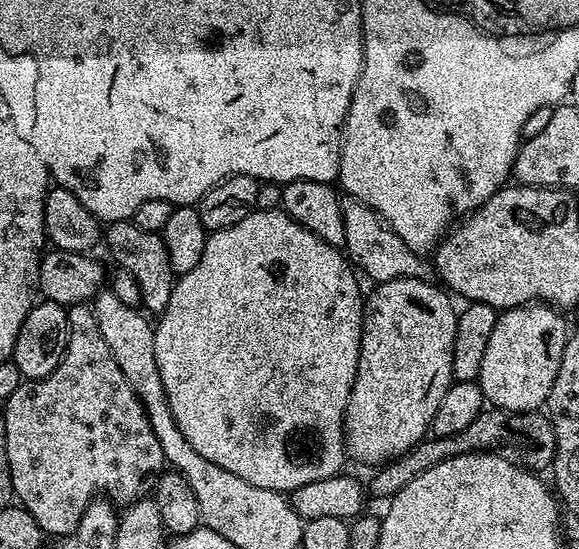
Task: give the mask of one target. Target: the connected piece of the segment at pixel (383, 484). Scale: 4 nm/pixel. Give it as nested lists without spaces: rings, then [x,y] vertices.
[[[489,406],[479,414],[479,418],[475,418],[475,422],[468,424],[464,430],[459,430],[459,434],[430,435],[420,440],[411,450],[390,460],[388,464],[380,465],[374,471],[377,473],[370,478],[369,484],[367,480],[367,492],[370,497],[378,496],[382,502],[388,501],[395,494],[399,494],[399,490],[403,490],[407,482],[419,478],[419,474],[427,474],[431,466],[439,466],[439,462],[447,462],[447,458],[459,458],[459,454],[468,452],[496,450],[530,470],[548,469],[555,458],[556,449],[555,430],[544,411],[508,412]]]

